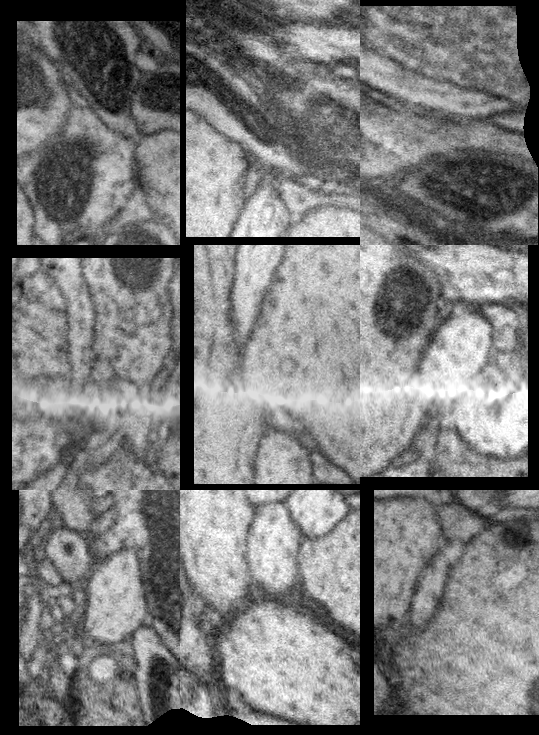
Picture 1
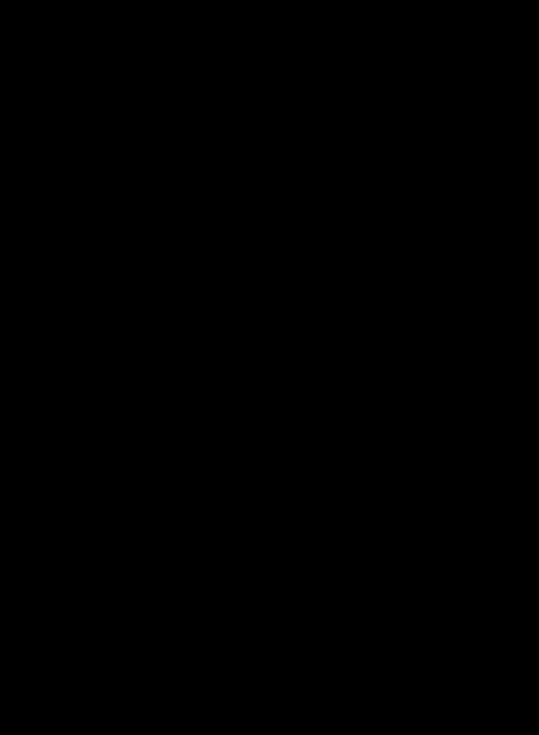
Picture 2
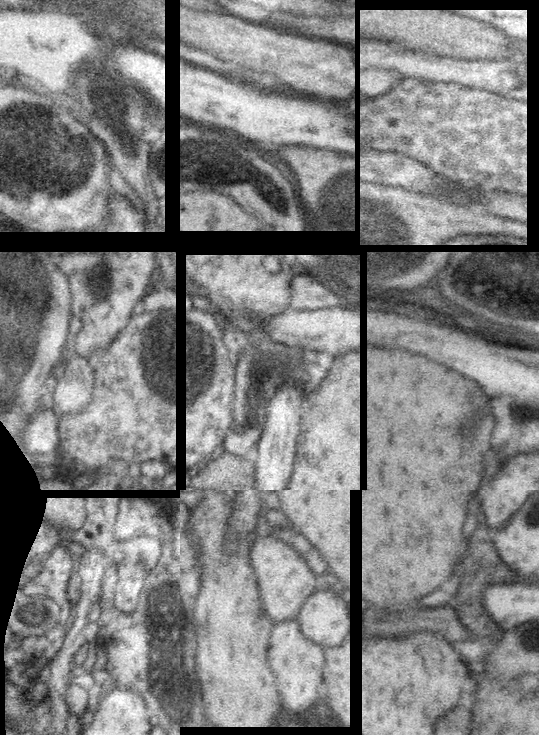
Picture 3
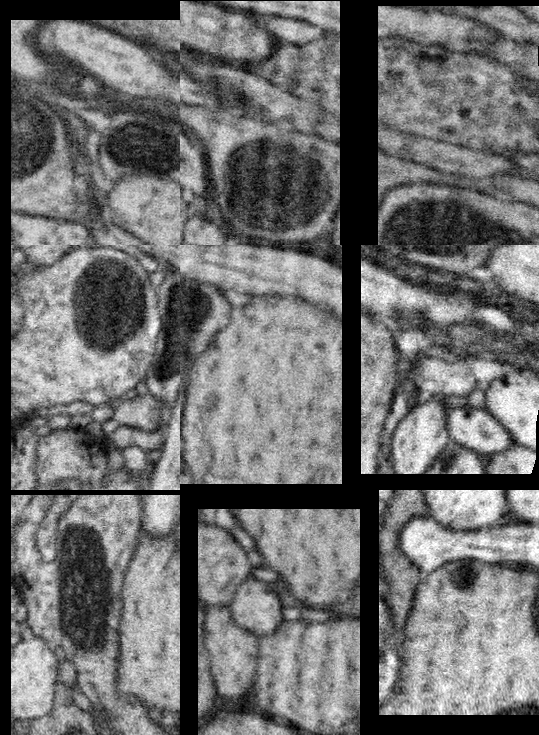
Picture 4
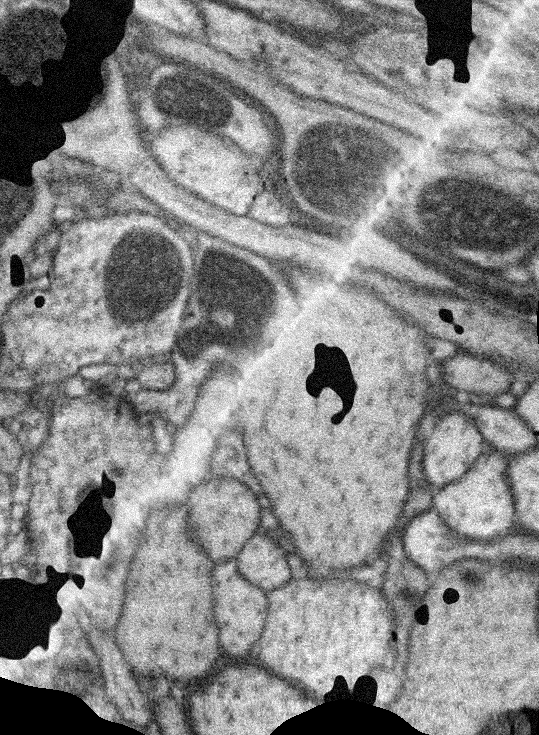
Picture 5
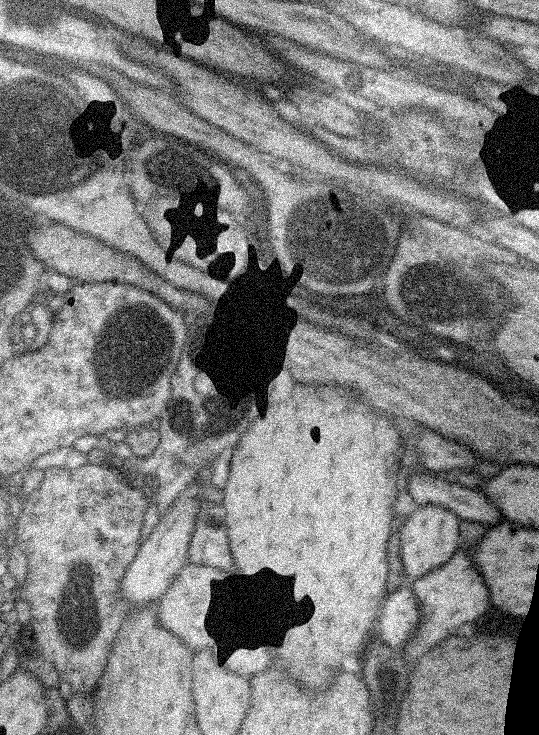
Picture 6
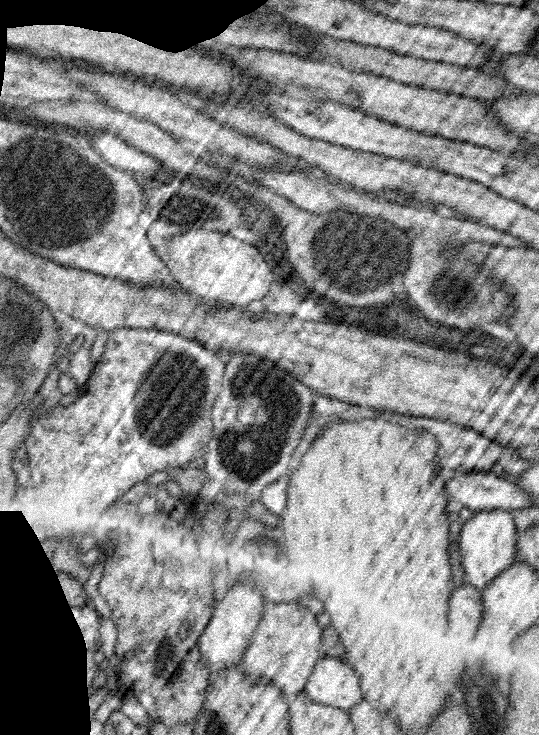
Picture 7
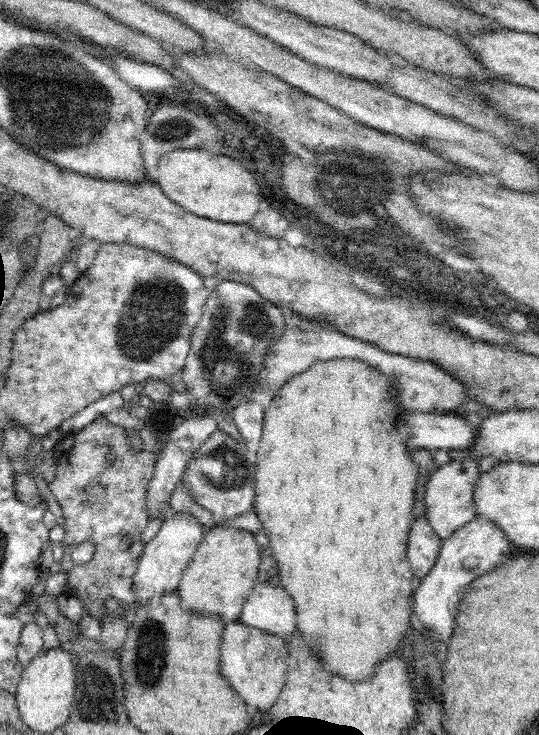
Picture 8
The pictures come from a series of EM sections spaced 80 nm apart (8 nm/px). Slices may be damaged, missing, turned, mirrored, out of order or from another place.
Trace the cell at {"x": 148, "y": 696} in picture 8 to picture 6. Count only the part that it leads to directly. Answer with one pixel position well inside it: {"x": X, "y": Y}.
{"x": 145, "y": 719}

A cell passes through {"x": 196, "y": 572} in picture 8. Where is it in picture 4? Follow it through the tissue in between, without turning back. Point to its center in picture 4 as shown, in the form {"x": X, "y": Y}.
{"x": 219, "y": 565}

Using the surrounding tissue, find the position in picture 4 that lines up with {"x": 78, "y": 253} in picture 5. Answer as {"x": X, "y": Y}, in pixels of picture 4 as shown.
{"x": 42, "y": 294}

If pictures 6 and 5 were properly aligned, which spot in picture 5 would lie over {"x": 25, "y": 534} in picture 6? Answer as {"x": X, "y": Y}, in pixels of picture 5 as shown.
{"x": 33, "y": 466}

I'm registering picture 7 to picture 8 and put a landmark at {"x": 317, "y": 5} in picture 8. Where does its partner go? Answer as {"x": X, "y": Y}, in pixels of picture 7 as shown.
{"x": 305, "y": 77}

